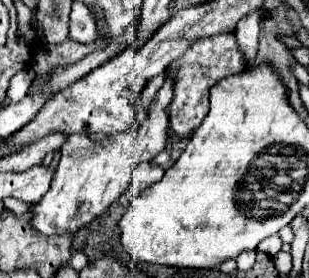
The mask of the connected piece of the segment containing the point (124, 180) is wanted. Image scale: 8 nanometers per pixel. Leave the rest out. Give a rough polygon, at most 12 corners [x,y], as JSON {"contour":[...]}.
{"contour":[[173,79],[139,131],[69,135],[31,229],[75,235],[167,147]]}

